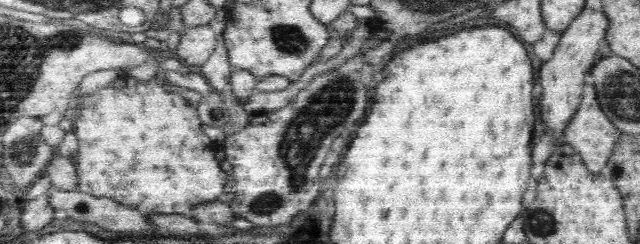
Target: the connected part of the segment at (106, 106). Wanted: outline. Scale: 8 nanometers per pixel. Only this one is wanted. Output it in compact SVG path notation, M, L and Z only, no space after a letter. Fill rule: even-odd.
M122 76L118 78L110 88L104 88L104 90L98 90L94 92L92 96L88 96L86 100L81 102L78 111L77 120L74 121L73 133L78 139L78 161L77 161L77 176L79 180L79 190L87 192L88 194L106 198L114 198L116 202L120 204L126 204L126 206L132 206L140 212L148 212L148 210L156 210L156 212L178 212L181 215L187 215L197 204L205 203L208 201L216 201L216 198L226 191L225 172L220 168L220 163L214 157L214 152L217 149L217 143L210 140L208 136L204 136L202 132L202 121L200 115L198 115L198 109L188 106L188 102L178 96L176 92L170 92L166 90L164 84L160 84L160 80L150 80L150 82L138 82L136 78L132 76Z

